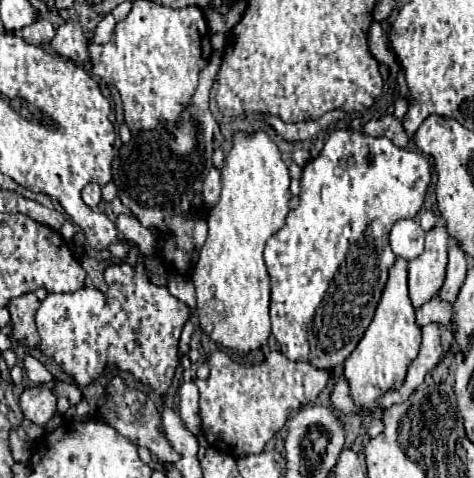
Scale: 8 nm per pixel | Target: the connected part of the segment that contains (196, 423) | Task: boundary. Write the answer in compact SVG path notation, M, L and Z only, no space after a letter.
M184 382L179 388L179 415L193 429L197 435L201 431L201 419L199 419L199 389L195 382Z

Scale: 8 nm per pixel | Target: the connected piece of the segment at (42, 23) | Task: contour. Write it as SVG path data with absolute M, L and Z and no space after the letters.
M37 19L33 25L25 27L15 32L15 35L18 37L23 37L25 41L29 43L35 43L35 45L43 45L43 43L49 43L55 35L55 29L51 25L51 21L47 19Z

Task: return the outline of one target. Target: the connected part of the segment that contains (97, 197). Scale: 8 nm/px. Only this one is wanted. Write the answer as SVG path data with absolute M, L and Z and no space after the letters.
M89 183L85 185L85 189L81 191L81 197L83 201L91 207L91 209L97 209L97 205L101 203L101 187L97 183Z

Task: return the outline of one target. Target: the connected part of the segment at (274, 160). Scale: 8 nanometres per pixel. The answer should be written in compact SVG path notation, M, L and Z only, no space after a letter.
M259 129L251 135L235 131L221 177L221 197L219 203L209 209L209 237L191 279L197 289L201 329L223 347L247 353L263 347L271 335L271 285L263 263L263 249L267 239L285 225L289 213L287 203L291 199L291 175L275 141Z

